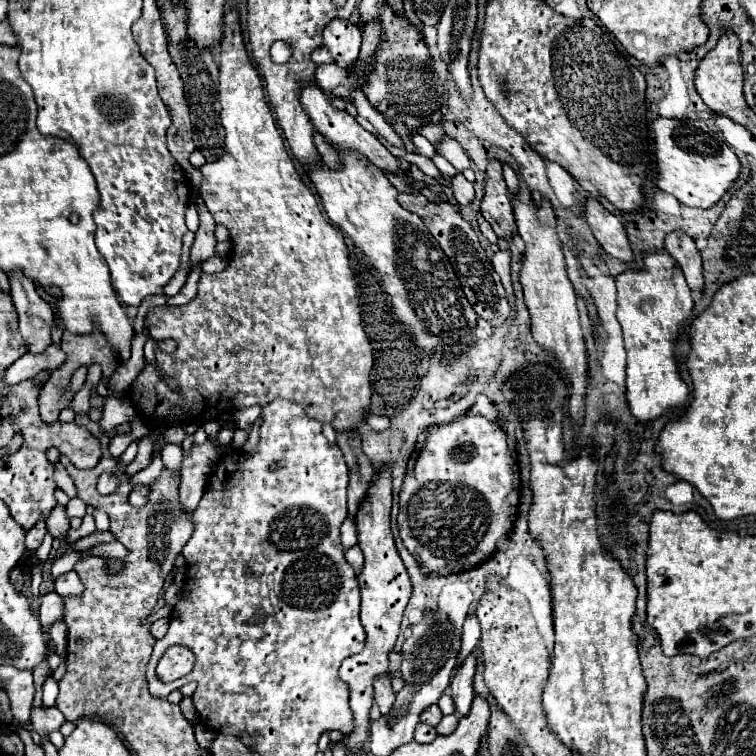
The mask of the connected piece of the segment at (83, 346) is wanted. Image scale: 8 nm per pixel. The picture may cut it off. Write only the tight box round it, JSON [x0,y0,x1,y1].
[48,332,120,388]

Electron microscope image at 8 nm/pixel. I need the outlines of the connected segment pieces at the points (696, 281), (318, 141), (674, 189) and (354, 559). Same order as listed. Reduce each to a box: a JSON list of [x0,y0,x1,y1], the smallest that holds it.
[[666,232,704,292],[314,132,342,168],[654,120,740,208],[346,546,364,574]]

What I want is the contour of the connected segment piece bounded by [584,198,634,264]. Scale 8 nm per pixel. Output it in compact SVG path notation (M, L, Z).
M590 198L586 202L584 216L586 216L596 240L606 250L606 254L610 254L612 258L624 260L624 264L634 262L634 252L632 252L630 240L624 232L622 222L614 214L610 214L598 200Z

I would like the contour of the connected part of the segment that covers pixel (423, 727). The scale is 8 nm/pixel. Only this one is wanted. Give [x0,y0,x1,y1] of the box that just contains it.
[414,724,436,744]

